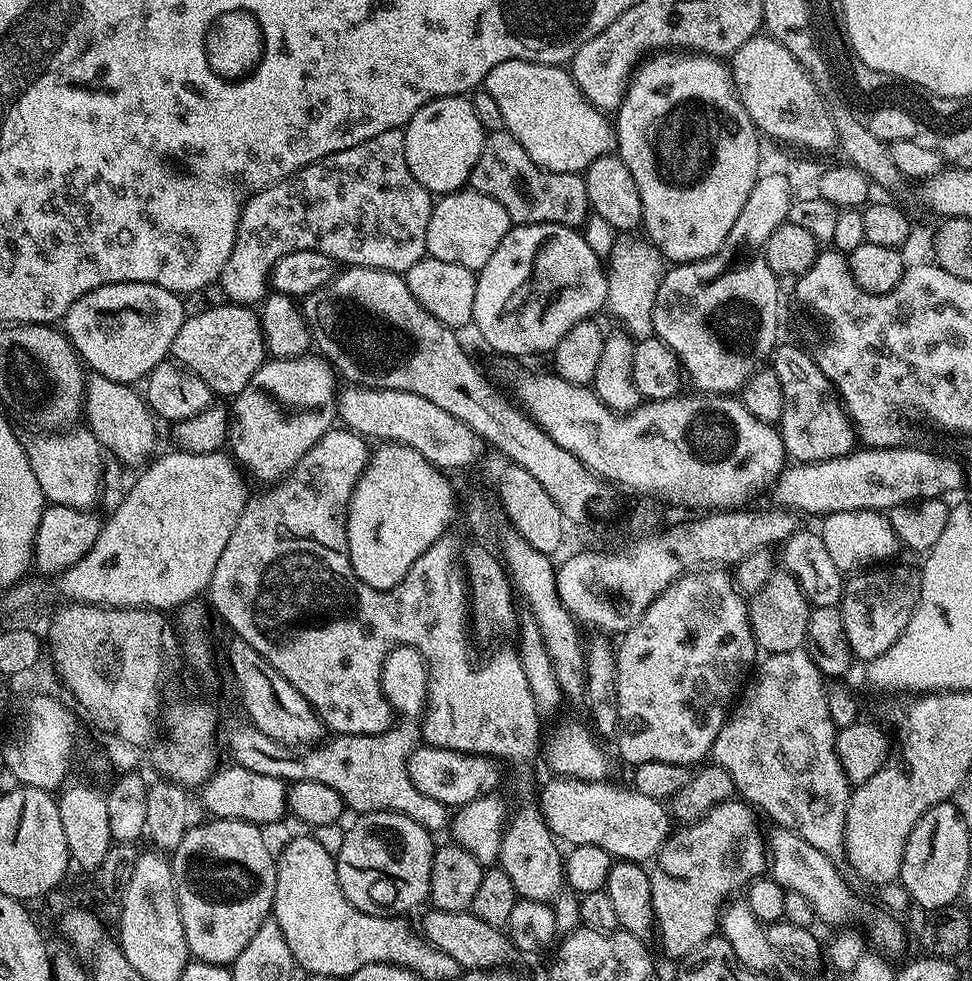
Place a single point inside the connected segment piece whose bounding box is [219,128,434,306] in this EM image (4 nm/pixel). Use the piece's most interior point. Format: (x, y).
(361, 206)

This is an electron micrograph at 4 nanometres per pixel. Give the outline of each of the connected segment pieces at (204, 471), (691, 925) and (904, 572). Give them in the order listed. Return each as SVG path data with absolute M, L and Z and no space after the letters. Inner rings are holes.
M171 451L165 456L157 455L139 473L141 476L133 482L124 501L113 510L109 520L103 521L94 546L74 566L55 577L54 584L65 601L100 604L103 608L176 610L195 601L199 597L196 595L207 589L214 566L218 566L218 558L222 558L222 550L226 550L226 542L230 542L230 534L234 534L234 526L244 509L245 477L227 451L206 454Z
M733 798L715 804L709 812L696 823L681 827L681 832L673 831L654 857L652 877L652 905L656 915L655 931L660 936L660 948L668 956L683 958L692 953L702 942L717 935L720 914L729 898L735 897L739 890L747 889L753 880L765 875L770 864L766 847L766 836L760 833L757 813L751 804L740 798Z
M889 563L857 571L844 581L844 595L838 605L846 630L846 642L857 661L867 662L886 654L906 630L920 601L920 568Z

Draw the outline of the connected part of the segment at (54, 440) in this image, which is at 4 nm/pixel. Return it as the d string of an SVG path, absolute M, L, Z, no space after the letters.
M76 426L71 430L52 430L47 434L36 434L40 436L27 437L24 440L24 449L28 455L28 461L30 462L30 470L34 470L34 478L38 478L38 486L42 486L42 494L44 495L45 501L49 505L61 504L67 508L79 508L81 510L92 510L97 506L96 503L100 500L100 479L104 476L104 459L106 459L106 453L103 448L101 448L98 438L94 438L94 434L87 426Z

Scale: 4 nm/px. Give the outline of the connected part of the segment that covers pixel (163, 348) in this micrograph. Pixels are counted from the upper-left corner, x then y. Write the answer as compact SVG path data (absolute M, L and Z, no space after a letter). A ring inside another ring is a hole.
M107 284L82 294L70 306L62 321L62 331L95 375L135 385L154 366L169 359L174 337L184 322L183 302L175 292L157 284Z

